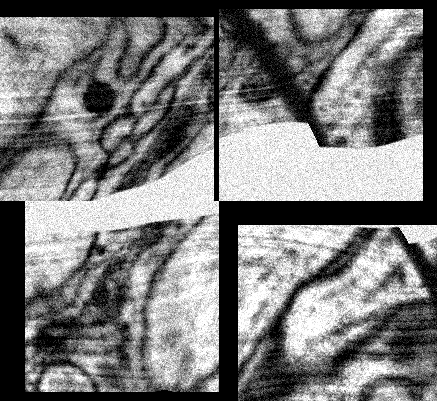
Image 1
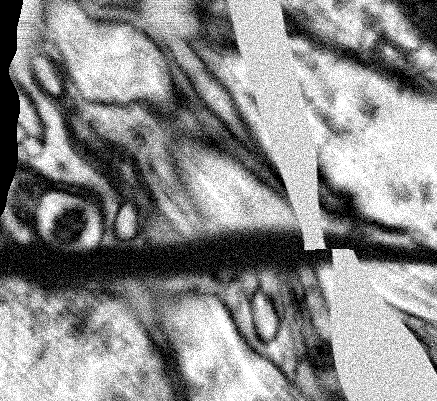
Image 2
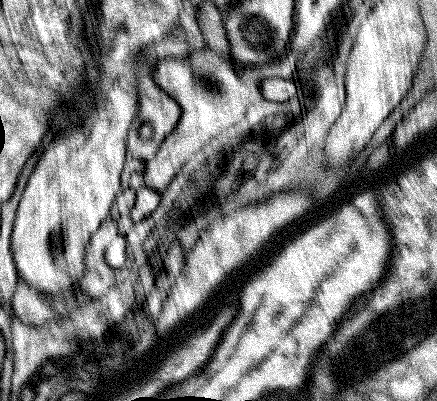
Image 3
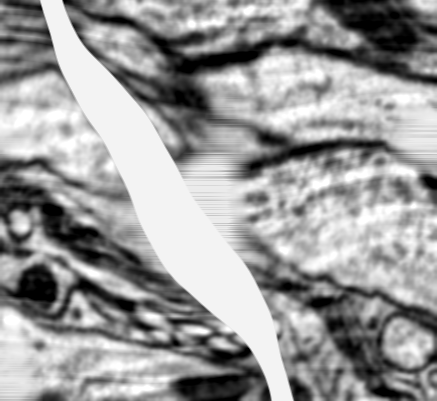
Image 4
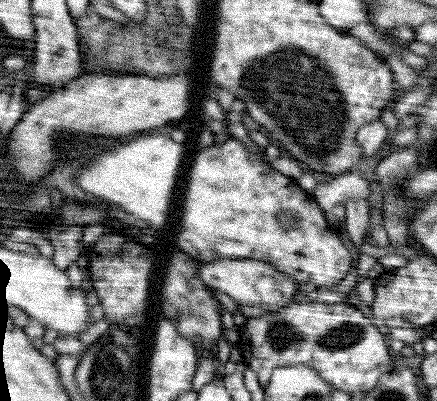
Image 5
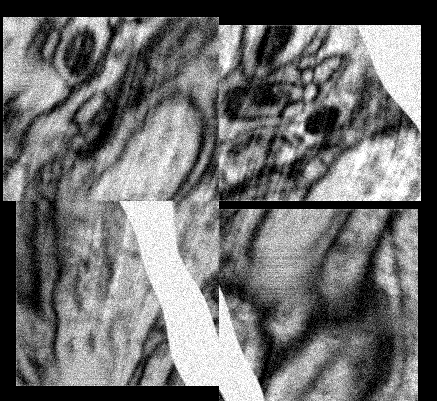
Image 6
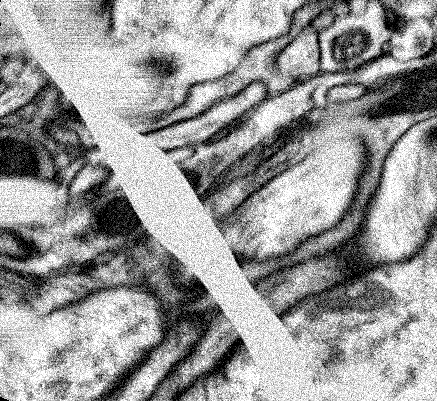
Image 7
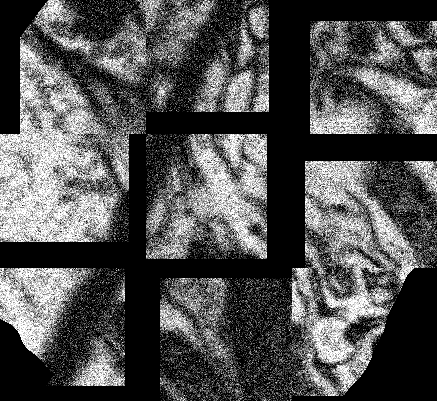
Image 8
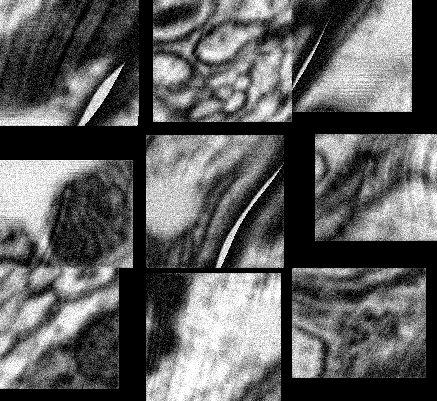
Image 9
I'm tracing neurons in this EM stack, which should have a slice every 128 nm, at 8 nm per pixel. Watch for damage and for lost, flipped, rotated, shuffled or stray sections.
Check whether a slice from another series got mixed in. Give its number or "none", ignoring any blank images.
5

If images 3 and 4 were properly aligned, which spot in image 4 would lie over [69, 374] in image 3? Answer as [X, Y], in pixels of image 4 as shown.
[373, 355]

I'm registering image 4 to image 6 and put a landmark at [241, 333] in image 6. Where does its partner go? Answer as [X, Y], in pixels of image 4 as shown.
[313, 184]

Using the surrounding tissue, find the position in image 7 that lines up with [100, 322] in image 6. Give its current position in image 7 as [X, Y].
[159, 48]

